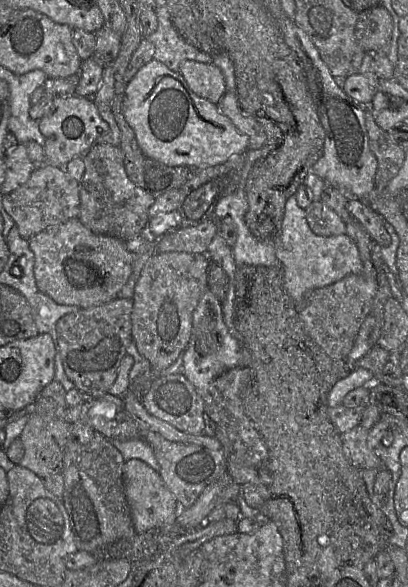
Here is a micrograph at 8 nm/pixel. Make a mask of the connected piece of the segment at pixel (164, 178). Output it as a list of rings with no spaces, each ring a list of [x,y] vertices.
[[[123,92],[114,96],[113,113],[121,132],[119,147],[123,152],[128,177],[154,197],[173,189],[181,189],[191,177],[193,168],[168,166],[148,157],[141,150],[136,135],[123,114],[123,97]]]

